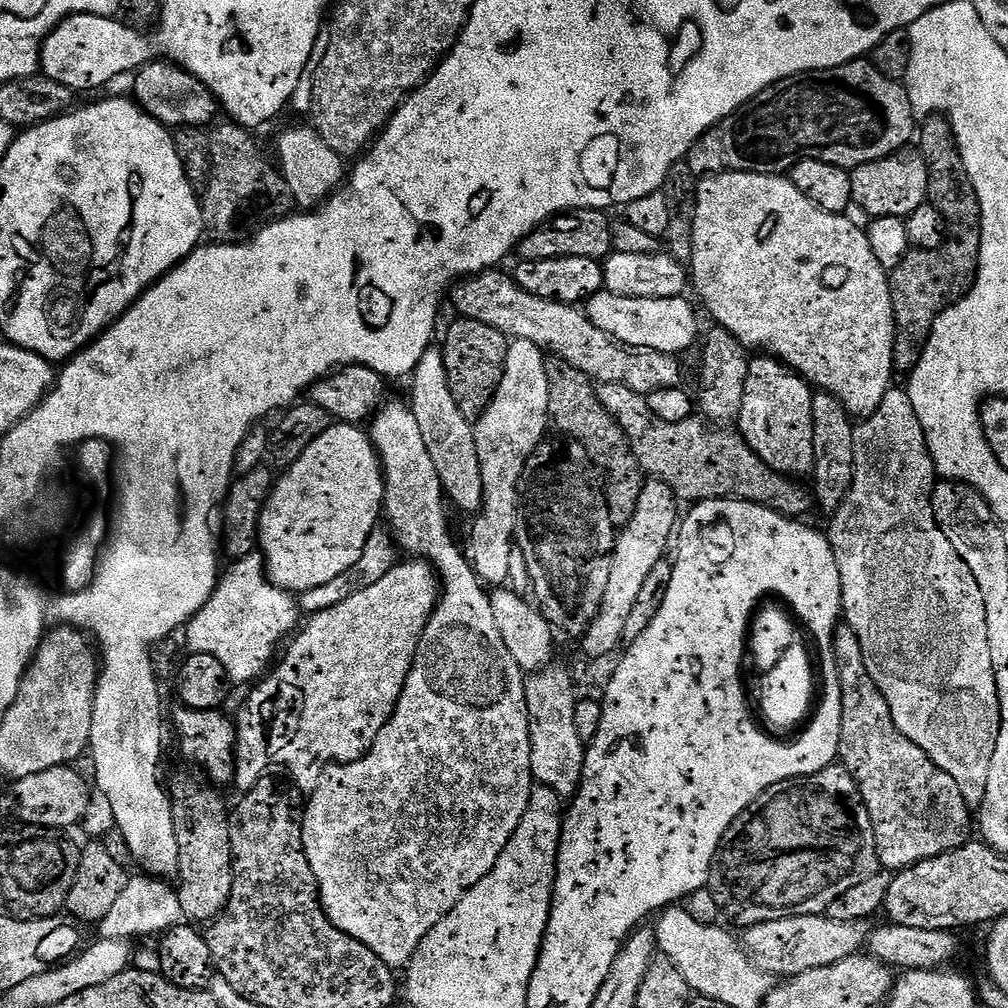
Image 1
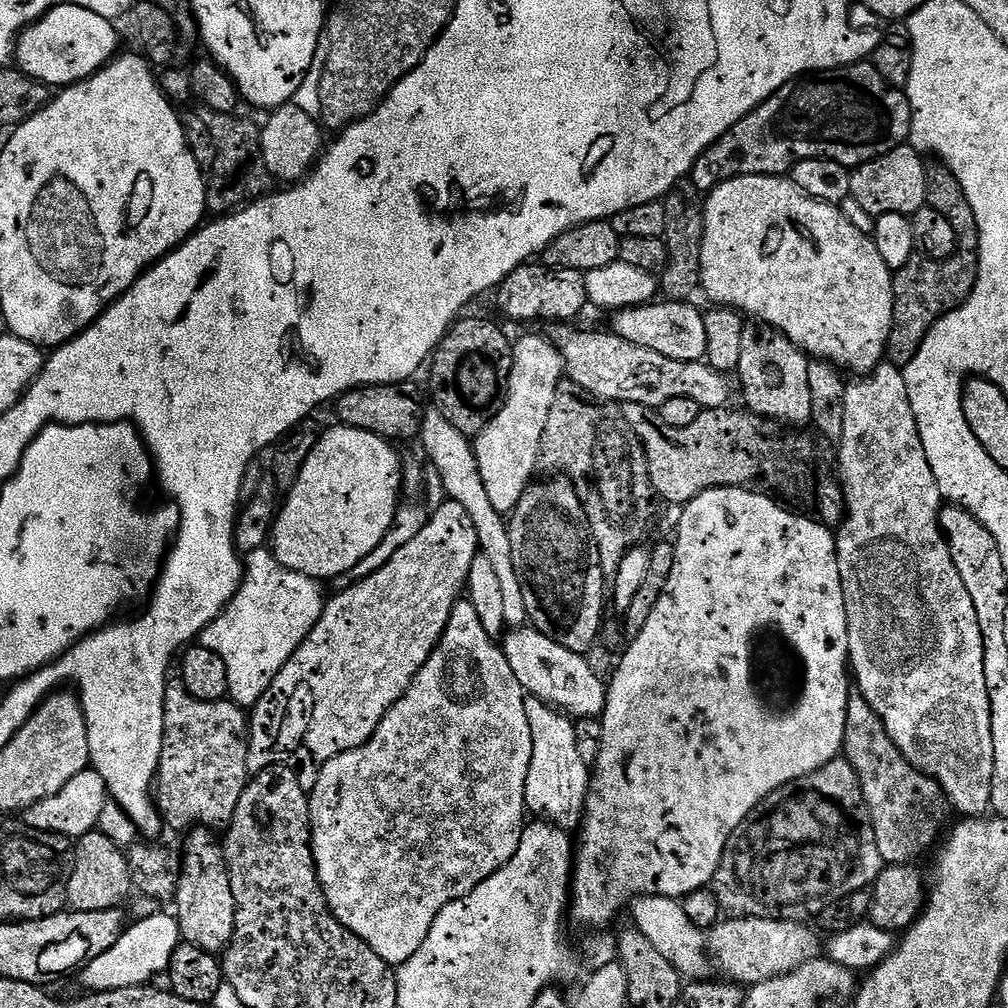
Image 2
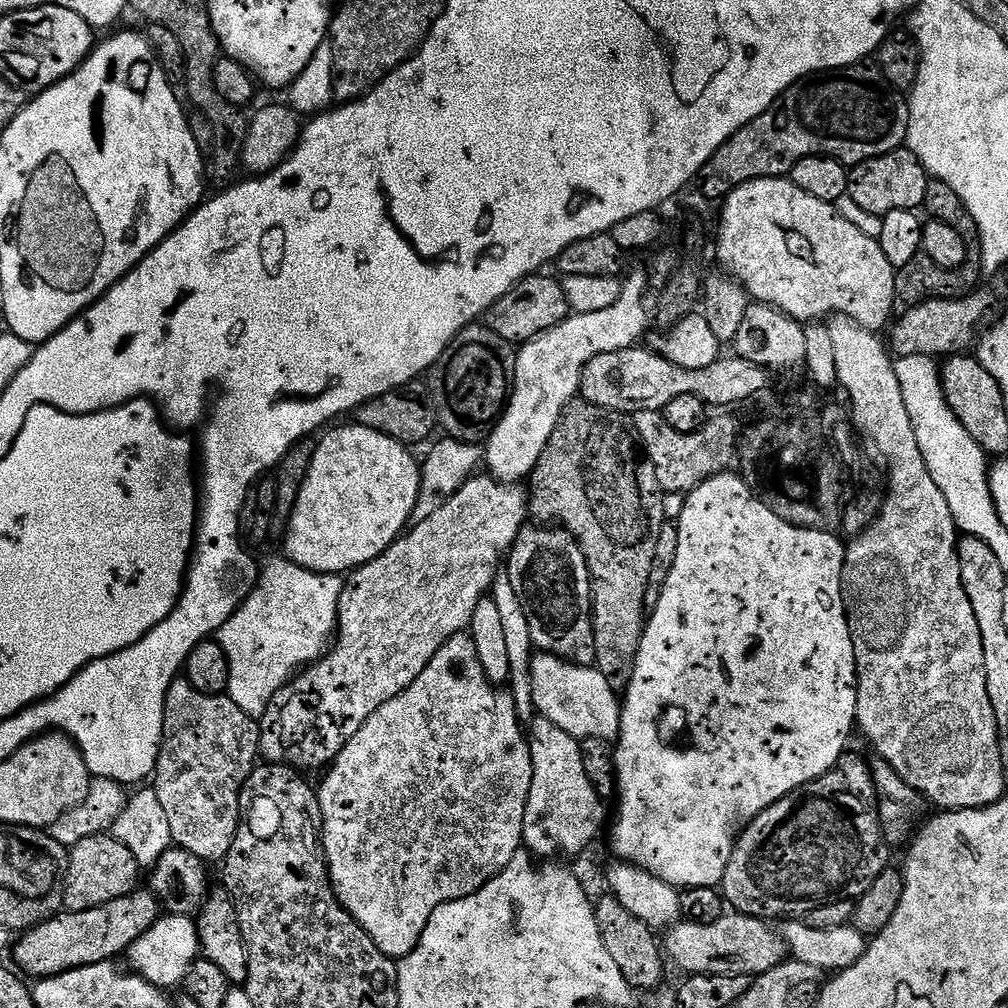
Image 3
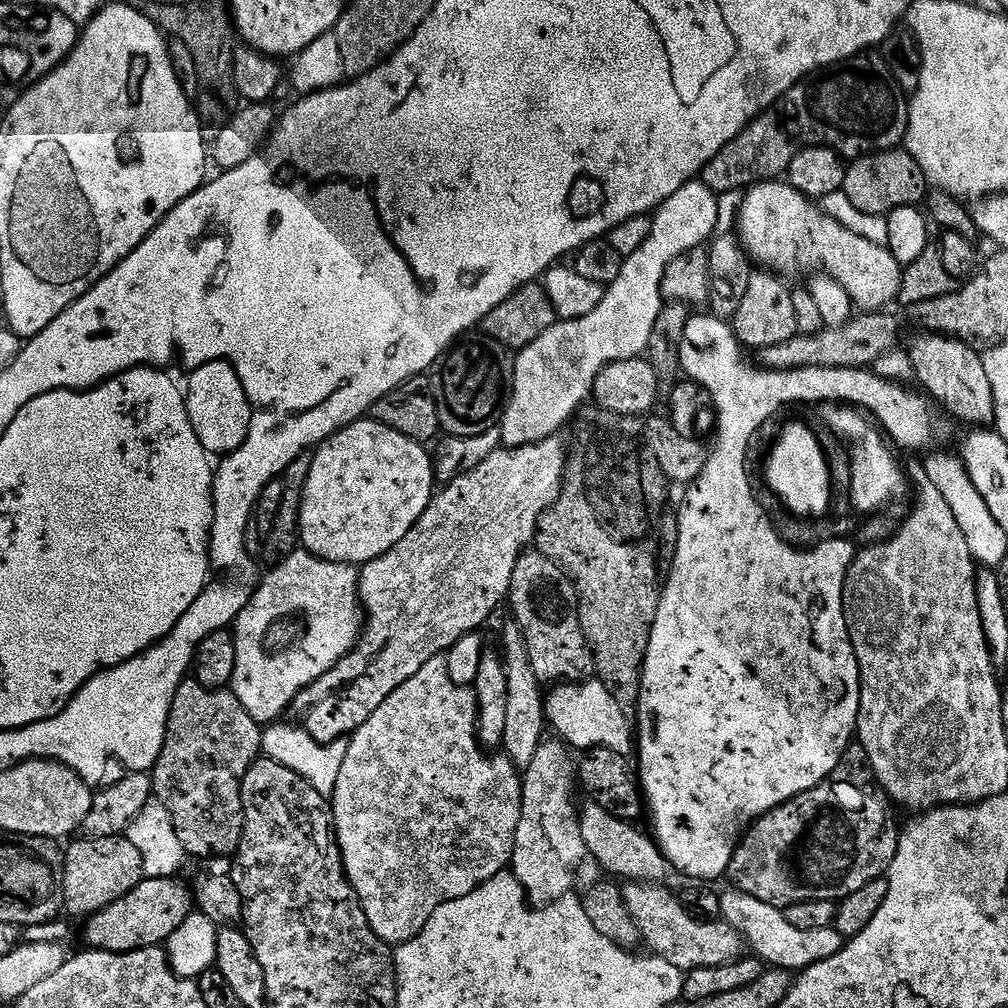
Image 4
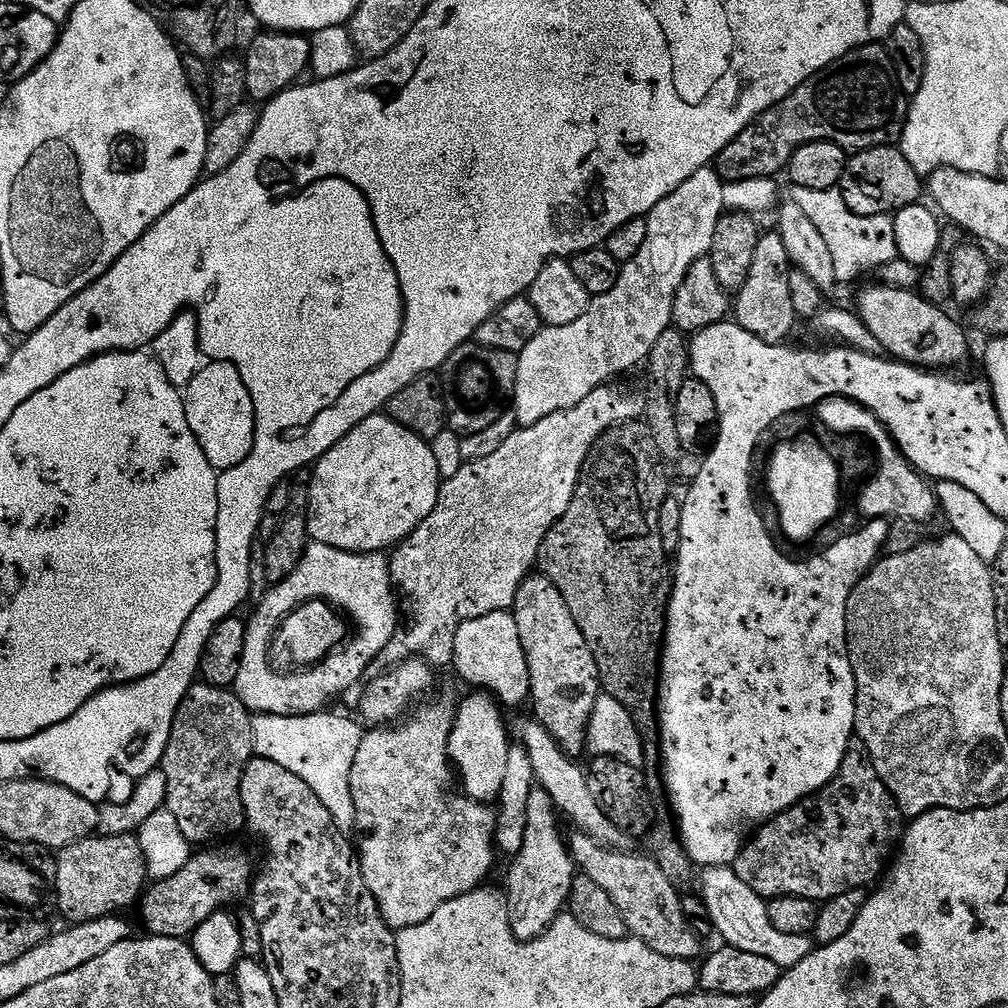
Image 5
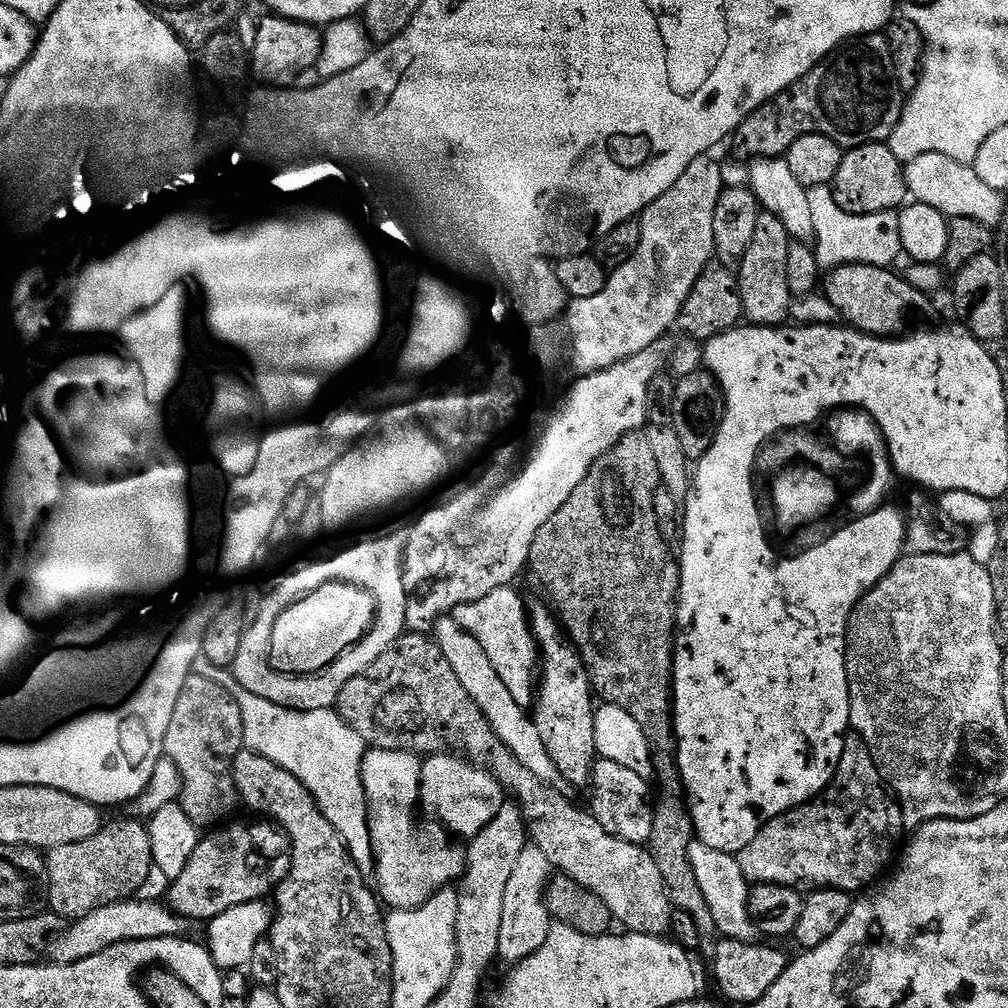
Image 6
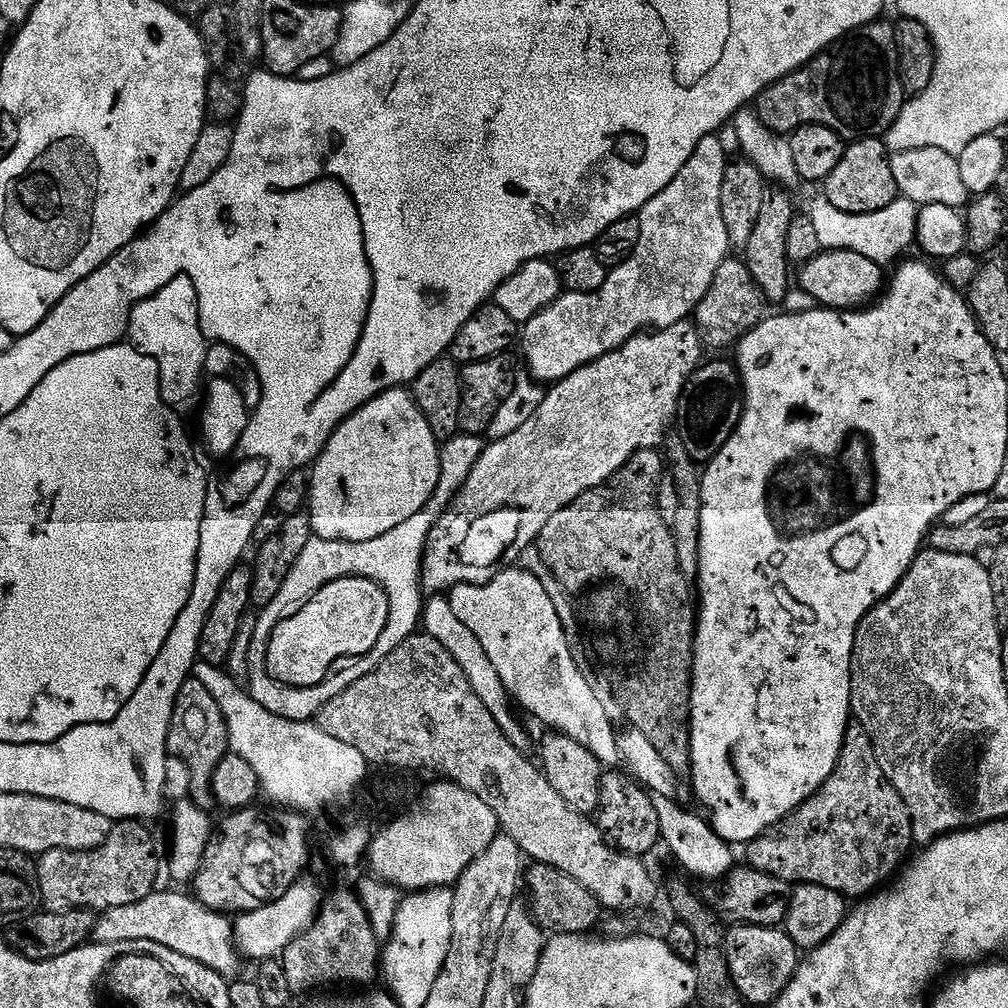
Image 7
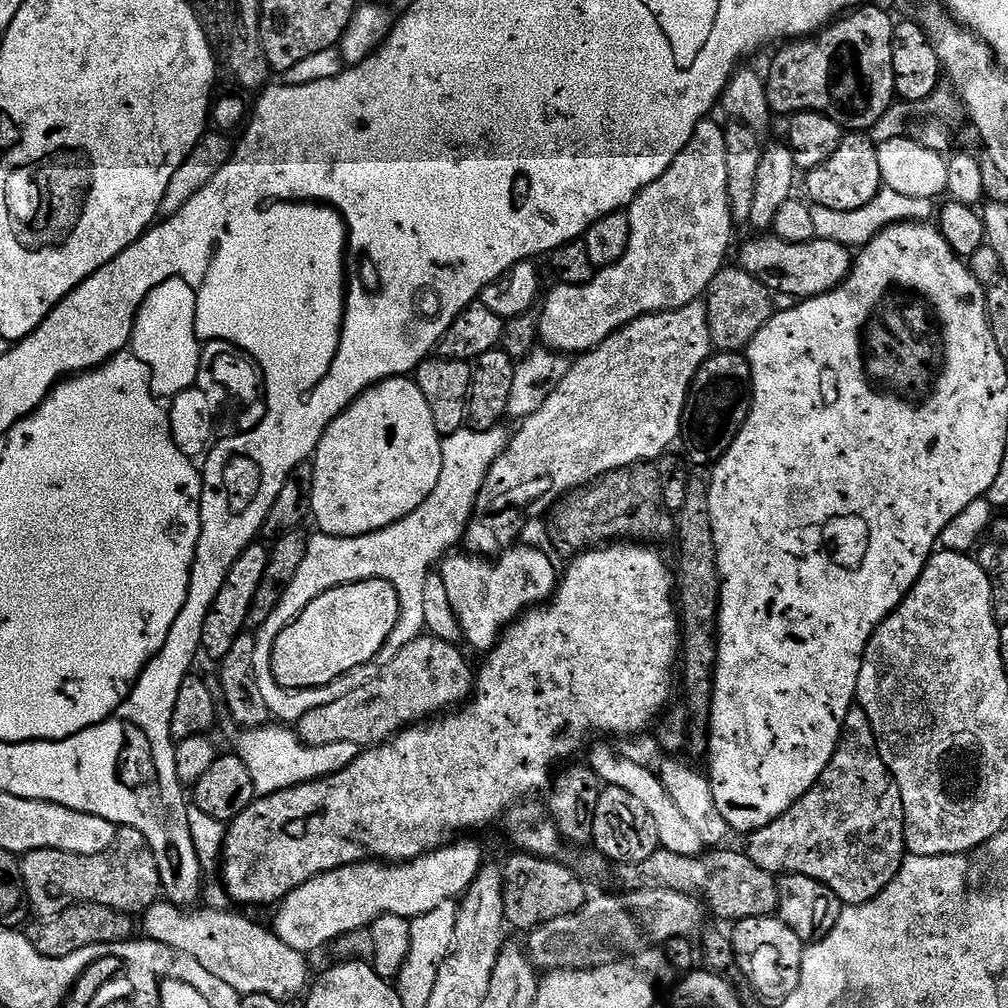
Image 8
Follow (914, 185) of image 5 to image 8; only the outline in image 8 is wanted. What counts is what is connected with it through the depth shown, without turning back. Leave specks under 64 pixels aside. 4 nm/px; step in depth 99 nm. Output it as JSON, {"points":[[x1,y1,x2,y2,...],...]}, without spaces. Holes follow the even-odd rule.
{"points":[[868,134,845,135,842,146,830,157,830,162,811,169,808,176,807,199,818,207,836,211,854,211,872,202,884,188,882,170,878,167,878,145]]}

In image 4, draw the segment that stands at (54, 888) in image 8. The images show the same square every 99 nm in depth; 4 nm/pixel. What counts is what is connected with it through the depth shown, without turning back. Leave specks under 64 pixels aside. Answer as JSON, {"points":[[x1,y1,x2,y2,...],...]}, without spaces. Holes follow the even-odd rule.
{"points":[[127,835,76,839,71,841,73,844,64,852,63,911,69,912,69,917,87,918,130,894,130,890,134,890,134,886,145,879,145,874,142,870,142,857]]}

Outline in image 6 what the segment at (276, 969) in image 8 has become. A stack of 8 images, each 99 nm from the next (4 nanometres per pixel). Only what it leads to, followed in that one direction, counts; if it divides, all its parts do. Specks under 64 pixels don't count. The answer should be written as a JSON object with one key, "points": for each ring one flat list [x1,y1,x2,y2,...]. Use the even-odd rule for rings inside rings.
{"points":[[133,898,123,900,110,906,102,906,102,910,94,910,94,914,86,914,86,918,73,920,64,929,64,937,54,949,54,960,58,964,70,964,91,958,104,950,122,942,136,942,139,939,166,939,183,937,186,928,185,920,177,916,171,908,163,903,151,904,148,900]]}

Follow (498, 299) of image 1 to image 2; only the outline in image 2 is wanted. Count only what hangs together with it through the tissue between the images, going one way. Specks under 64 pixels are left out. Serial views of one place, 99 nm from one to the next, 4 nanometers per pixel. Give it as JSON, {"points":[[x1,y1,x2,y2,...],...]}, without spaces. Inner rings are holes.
{"points":[[560,322,555,325,556,328,550,333,550,339,556,345,556,349,560,352,560,357,564,359,564,371,567,379,573,380,578,386,582,386,582,390,586,390,597,400,605,402,615,402,617,405,622,404,641,404,653,410,659,410,662,402,666,402,670,398,694,398,694,402,698,402,700,409,705,408,723,408,729,403,728,400,732,396,732,388,728,385,729,377,721,372,719,368,712,368,704,360,691,360,690,362,682,362,678,358,666,358,662,354,658,354,654,350,646,350,642,346,634,346,634,342,626,342,626,338,616,335,615,331,608,330,608,332,583,332,580,328,572,328,576,326,569,326,567,323]]}

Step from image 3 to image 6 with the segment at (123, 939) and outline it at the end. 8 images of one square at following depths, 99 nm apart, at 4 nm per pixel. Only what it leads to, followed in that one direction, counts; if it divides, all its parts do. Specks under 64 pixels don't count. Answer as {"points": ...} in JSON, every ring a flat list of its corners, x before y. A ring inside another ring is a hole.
{"points":[[229,823,219,830,209,831,194,854,190,854,186,870,167,885,167,907,185,922,207,922,218,918,218,914,226,914,226,910,234,910,234,906,271,897,290,870,292,847,288,835,275,824,256,823,260,824]]}

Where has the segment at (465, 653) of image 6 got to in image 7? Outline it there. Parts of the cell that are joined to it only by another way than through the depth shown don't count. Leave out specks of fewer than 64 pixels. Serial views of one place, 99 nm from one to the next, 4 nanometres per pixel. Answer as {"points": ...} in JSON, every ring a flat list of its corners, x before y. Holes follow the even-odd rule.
{"points":[[432,594,425,599,422,628,430,638,442,642,442,646,452,655,454,662,462,666,462,674,466,674,470,686,474,686,474,694,478,694,478,698,482,698,482,703,488,707,490,714,494,714,494,722,498,722,510,743,518,749,527,749,528,736,524,733,523,726,516,721,515,714,508,709,510,697,502,678,498,678,498,670,494,670,486,650,482,650,482,642,478,642,478,638,474,638,474,633,456,617,454,606,450,606,447,595]]}

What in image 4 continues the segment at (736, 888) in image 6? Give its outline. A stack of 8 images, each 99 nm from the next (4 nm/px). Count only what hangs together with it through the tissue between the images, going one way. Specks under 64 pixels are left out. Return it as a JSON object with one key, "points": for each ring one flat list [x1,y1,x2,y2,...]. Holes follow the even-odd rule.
{"points":[[727,891,719,893,723,923,730,925,745,945,751,951,752,948,756,951,753,953,763,960,765,965,785,970,793,970,792,968,803,970,818,962,826,962,826,958,834,958,834,954,838,954,838,950,846,943,845,937,839,936,835,927,822,930,797,930,795,926,790,926,790,922,786,922,781,909,766,902,758,902,758,898,750,898,744,892]]}

